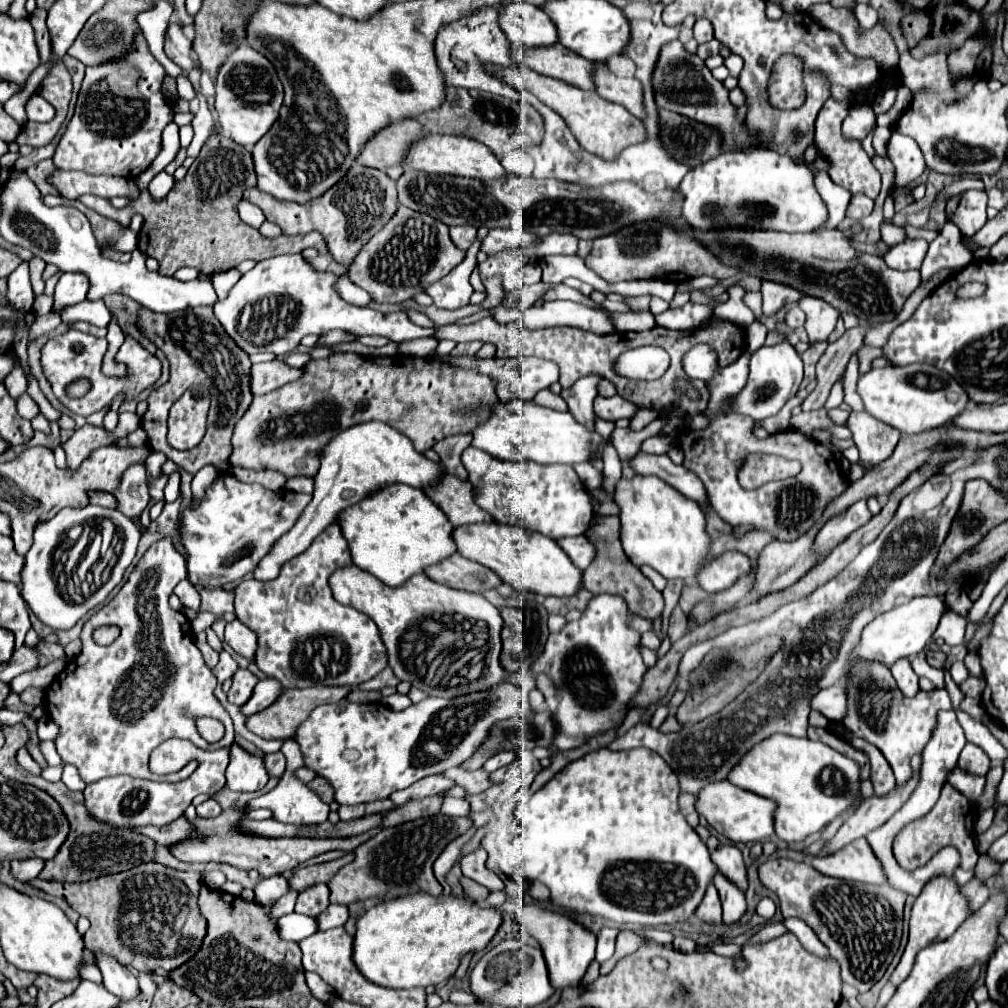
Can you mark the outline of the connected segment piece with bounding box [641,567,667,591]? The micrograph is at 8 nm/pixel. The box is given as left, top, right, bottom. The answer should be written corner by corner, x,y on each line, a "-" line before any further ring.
641,567
641,573
655,585
655,589
657,591
663,591
665,589
665,585
667,585
667,579
663,577
663,575
659,575
657,571
653,571
651,567

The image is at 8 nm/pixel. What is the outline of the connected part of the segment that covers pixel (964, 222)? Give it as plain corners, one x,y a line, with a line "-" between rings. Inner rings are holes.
963,191
947,201
947,221
959,227
965,241
965,249
969,251
979,249
979,245
971,243
971,237
984,225
984,218
987,218
987,202
985,191

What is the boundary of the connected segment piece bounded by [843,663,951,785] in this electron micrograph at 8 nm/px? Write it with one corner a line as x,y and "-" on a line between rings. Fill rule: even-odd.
853,663
853,671
849,671
849,679
843,677
843,685
845,685
845,691
849,693
849,715
845,715
843,725
855,737
861,737
867,743
875,745
885,755
885,759
889,761
897,783
899,785
905,783
911,777
911,763
909,761
915,753
919,753
927,745
931,731
935,727
935,721
937,721
935,719
937,711
951,709
951,699
949,699
947,691
945,689
933,689
933,691
921,691
919,689
919,693
913,699
907,699
905,695
901,695
889,667
885,667
883,663

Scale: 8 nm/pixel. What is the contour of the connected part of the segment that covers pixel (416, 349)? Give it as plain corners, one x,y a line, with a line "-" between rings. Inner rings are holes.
427,337
427,339
415,339
415,341
403,341
399,343
399,353
413,355
413,357
431,357
437,341

